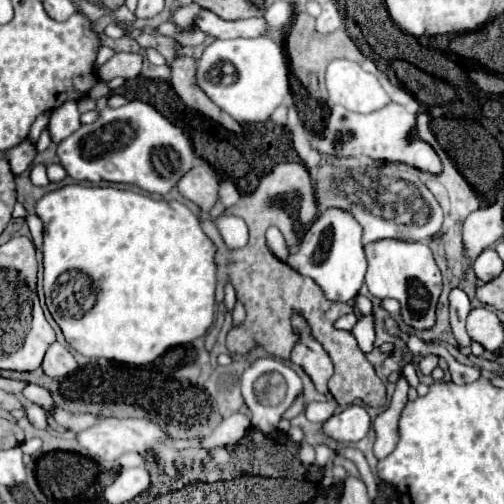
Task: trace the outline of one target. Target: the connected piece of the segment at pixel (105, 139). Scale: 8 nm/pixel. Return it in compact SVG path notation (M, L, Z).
M132 100L120 108L108 108L100 102L98 106L98 122L94 124L82 124L72 136L62 140L58 144L58 158L60 164L66 168L66 172L80 182L120 182L120 184L134 184L150 194L168 194L178 180L190 172L196 164L196 154L192 148L190 138L182 132L182 128L174 126L170 120L166 120L160 112L156 112L150 104L144 104L140 100Z

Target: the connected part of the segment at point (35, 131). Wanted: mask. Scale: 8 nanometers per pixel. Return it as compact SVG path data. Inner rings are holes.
M48 110L48 112L44 112L44 114L40 114L40 116L36 118L36 122L32 124L32 130L30 130L30 134L28 134L28 138L30 138L32 142L36 142L36 140L38 140L38 136L40 136L40 132L48 126L50 116L52 116L52 110Z

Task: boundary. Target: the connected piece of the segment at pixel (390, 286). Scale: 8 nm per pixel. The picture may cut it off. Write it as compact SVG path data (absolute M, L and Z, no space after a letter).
M378 240L366 244L368 272L366 286L376 298L396 298L400 302L402 322L412 330L430 330L436 324L436 302L442 290L442 276L424 242Z

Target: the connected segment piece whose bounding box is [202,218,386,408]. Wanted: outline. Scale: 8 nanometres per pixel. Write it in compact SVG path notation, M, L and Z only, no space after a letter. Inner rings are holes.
M244 218L244 220L250 226L250 242L244 248L232 250L232 252L224 246L214 222L212 220L202 222L202 230L216 246L216 256L214 256L216 270L218 270L216 272L216 276L218 276L216 300L218 302L224 300L224 284L226 284L226 280L230 280L236 288L238 300L246 308L246 320L228 332L228 350L232 354L244 354L252 346L260 344L276 358L286 360L290 356L292 346L296 344L296 336L290 328L290 316L296 310L296 312L304 314L304 318L308 320L308 324L312 328L314 338L324 346L330 360L334 362L334 374L328 382L328 388L330 388L330 394L336 398L336 402L342 408L346 408L354 400L360 398L368 406L374 406L374 408L384 406L386 388L384 388L382 380L376 376L374 368L368 364L364 352L358 348L354 334L334 328L334 322L340 316L350 314L352 306L344 304L344 302L328 300L324 296L324 292L316 286L316 282L312 282L312 278L304 278L304 276L296 274L296 270L292 270L288 264L280 262L266 246L264 218Z

